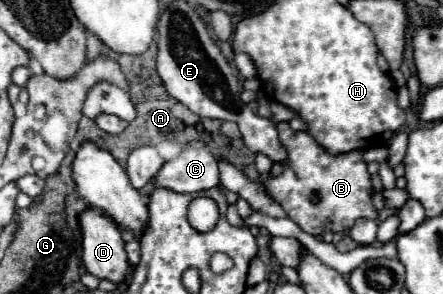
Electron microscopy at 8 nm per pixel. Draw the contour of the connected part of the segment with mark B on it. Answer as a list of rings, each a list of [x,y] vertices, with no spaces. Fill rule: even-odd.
[[[279,122],[277,130],[279,140],[287,148],[289,156],[285,162],[273,164],[273,170],[269,174],[263,174],[261,182],[265,184],[271,198],[279,206],[283,206],[287,216],[297,222],[301,230],[319,236],[325,228],[331,232],[341,232],[353,226],[357,218],[379,218],[379,212],[371,202],[373,184],[361,150],[341,156],[329,156],[307,132],[295,132],[287,122]],[[313,192],[319,194],[319,204],[311,204]]]

